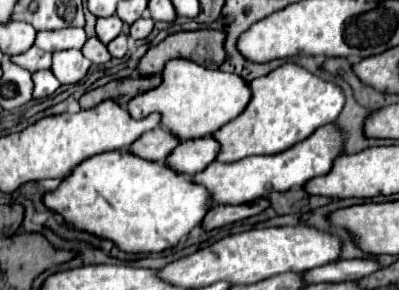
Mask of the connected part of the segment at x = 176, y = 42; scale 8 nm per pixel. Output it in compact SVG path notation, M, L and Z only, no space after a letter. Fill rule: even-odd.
M213 29L173 33L165 37L159 45L149 47L149 51L139 59L137 71L141 75L161 73L165 61L169 59L189 59L207 69L217 69L221 61L225 61L223 39L223 31Z

